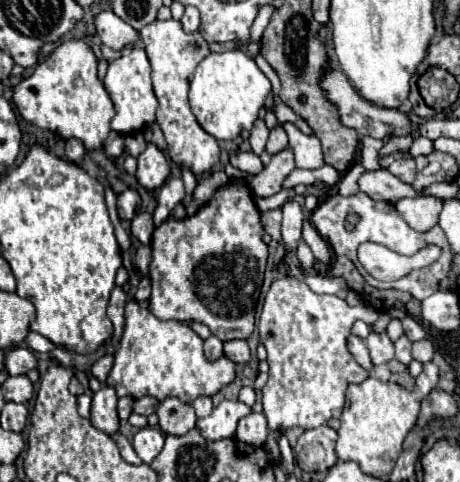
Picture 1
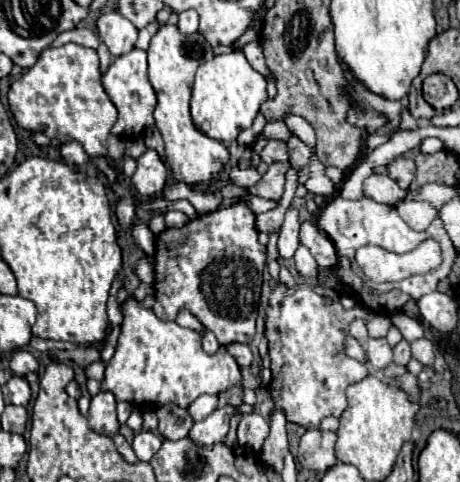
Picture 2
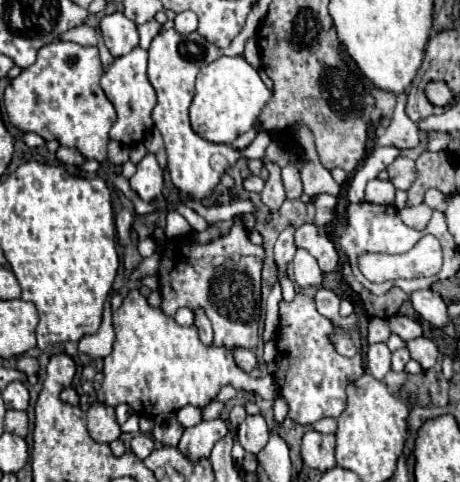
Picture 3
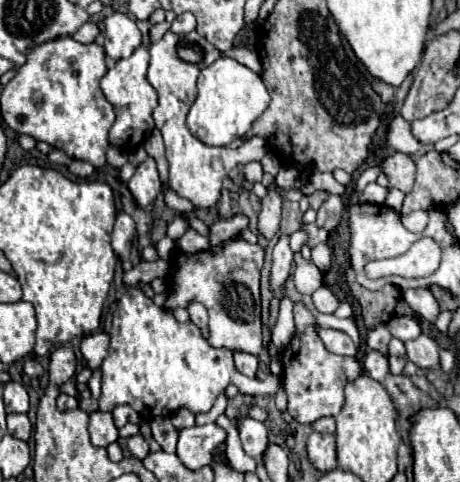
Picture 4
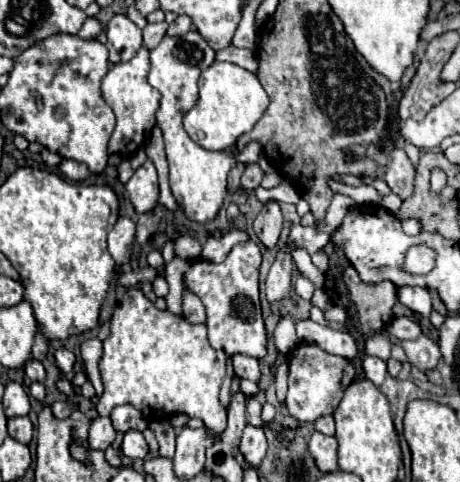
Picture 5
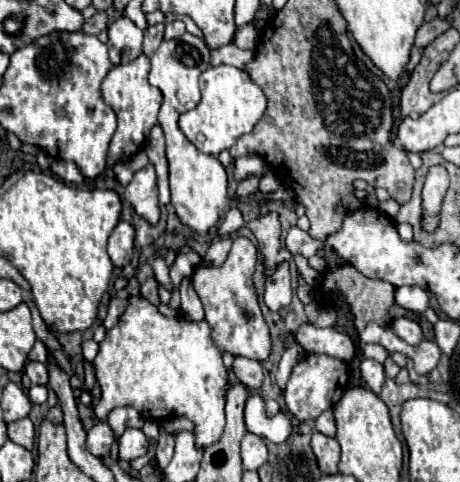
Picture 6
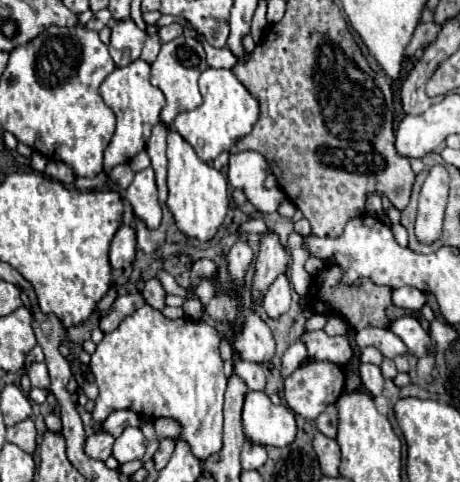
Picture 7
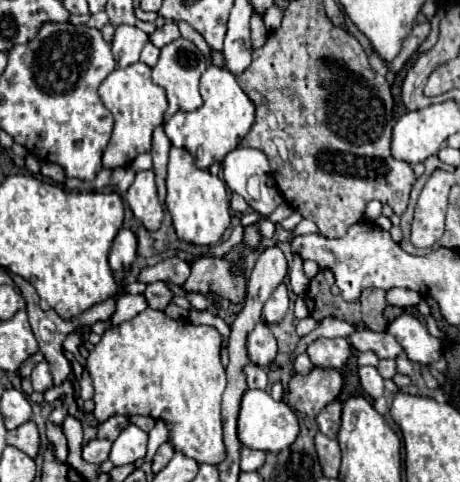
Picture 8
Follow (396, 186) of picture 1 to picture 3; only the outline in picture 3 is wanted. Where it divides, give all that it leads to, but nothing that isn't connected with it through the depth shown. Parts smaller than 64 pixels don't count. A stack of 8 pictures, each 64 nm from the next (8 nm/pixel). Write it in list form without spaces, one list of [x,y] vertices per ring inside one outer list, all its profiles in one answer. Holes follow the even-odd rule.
[[[370,180],[366,186],[366,202],[372,204],[392,204],[394,200],[394,186],[390,180]]]

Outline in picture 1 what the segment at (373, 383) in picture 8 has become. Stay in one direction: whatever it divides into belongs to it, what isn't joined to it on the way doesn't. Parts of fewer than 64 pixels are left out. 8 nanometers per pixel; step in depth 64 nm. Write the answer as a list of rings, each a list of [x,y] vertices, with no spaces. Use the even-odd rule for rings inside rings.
[[[370,332],[370,336],[366,338],[366,346],[370,350],[370,358],[372,358],[374,366],[386,364],[394,358],[394,344],[390,342],[386,332],[382,332],[382,334]]]

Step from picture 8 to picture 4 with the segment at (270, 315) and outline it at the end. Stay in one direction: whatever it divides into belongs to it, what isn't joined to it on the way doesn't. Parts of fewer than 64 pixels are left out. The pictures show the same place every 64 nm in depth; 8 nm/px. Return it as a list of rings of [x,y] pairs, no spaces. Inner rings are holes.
[[[280,236],[280,240],[274,246],[274,264],[270,270],[270,288],[272,292],[280,292],[290,278],[294,262],[294,252],[288,246],[288,236]]]

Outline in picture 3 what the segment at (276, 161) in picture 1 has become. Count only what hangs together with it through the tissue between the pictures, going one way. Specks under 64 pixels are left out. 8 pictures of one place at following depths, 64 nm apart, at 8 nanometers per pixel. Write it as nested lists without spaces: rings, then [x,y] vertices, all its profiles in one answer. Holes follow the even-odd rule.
[[[266,162],[264,166],[268,168],[270,176],[268,176],[260,196],[262,196],[262,202],[270,208],[270,212],[278,212],[282,202],[286,200],[286,192],[284,192],[282,180],[280,180],[280,166],[274,164],[274,162]]]

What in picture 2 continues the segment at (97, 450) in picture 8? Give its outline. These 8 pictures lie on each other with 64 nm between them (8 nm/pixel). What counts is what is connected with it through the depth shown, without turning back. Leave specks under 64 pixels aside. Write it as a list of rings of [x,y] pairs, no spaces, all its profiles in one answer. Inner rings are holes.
[[[100,392],[92,398],[90,410],[88,410],[88,426],[102,434],[102,436],[114,436],[118,434],[118,418],[116,418],[116,400],[110,392]]]

